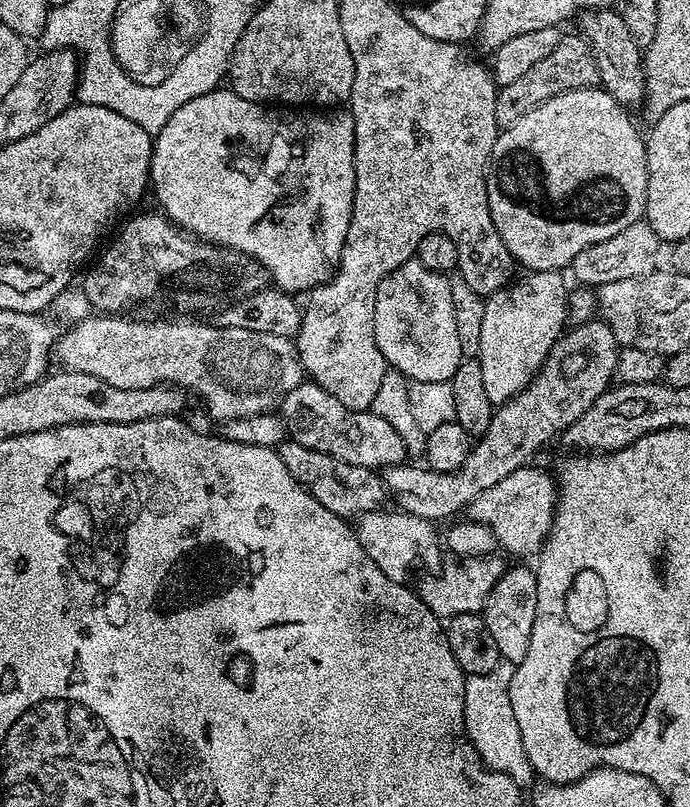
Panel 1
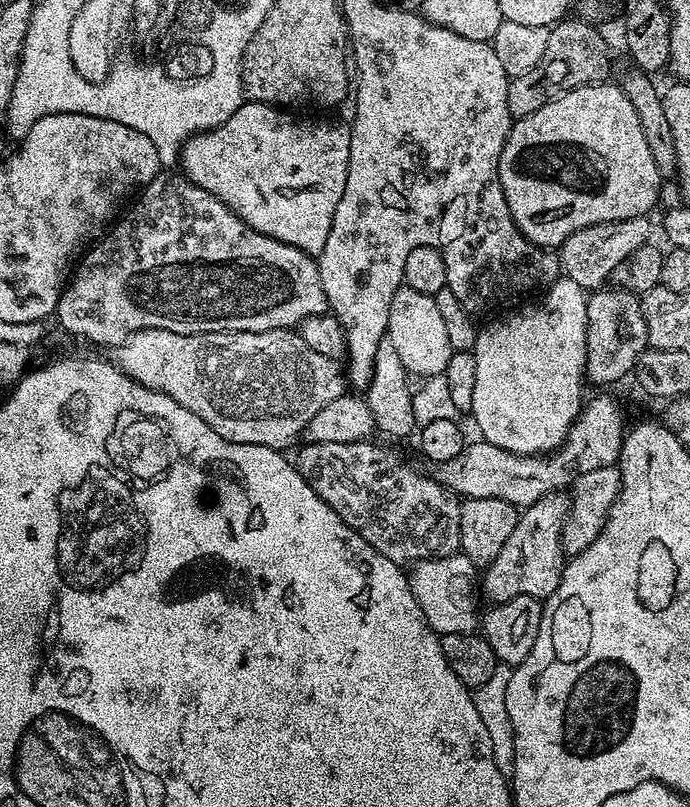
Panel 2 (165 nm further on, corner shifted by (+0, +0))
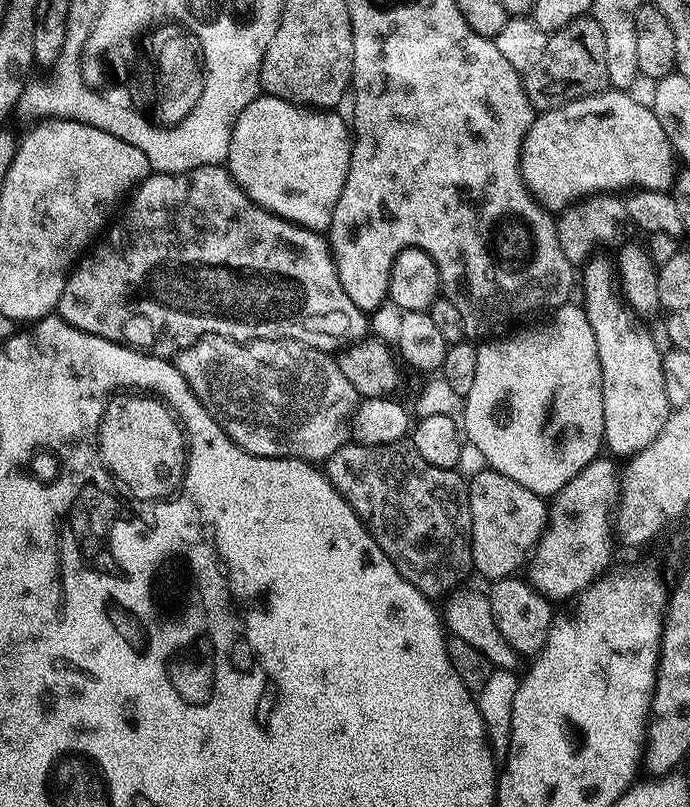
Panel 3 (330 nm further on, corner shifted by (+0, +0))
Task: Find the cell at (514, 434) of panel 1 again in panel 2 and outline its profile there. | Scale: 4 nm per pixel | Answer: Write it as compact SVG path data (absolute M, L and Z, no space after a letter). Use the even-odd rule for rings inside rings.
M613 286L597 289L588 297L587 320L585 377L591 383L612 384L627 373L629 375L648 345L648 323L645 321L639 295Z

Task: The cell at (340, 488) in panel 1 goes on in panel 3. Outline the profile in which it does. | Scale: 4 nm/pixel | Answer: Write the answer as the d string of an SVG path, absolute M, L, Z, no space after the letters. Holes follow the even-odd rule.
M346 442L323 465L322 471L338 494L352 507L354 514L368 527L382 554L394 562L398 574L406 578L424 596L443 597L448 586L456 586L472 567L472 523L468 505L468 486L459 471L430 466L411 443L357 444Z

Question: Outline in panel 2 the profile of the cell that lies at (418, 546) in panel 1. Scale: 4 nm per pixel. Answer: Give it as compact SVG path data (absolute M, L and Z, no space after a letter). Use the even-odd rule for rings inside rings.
M457 554L455 556L432 556L428 560L418 560L411 565L408 581L426 622L430 622L430 626L440 636L477 631L478 568L470 562L470 558Z

